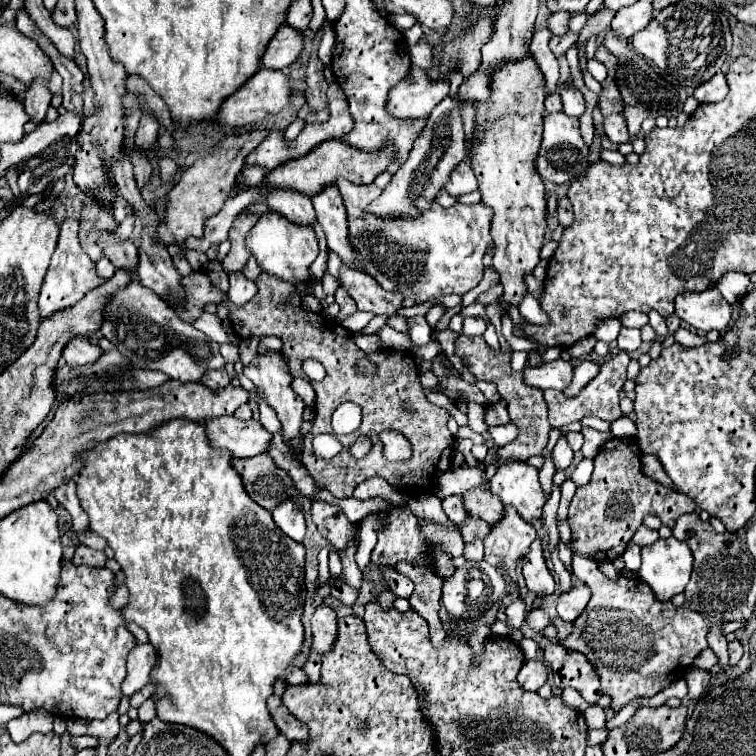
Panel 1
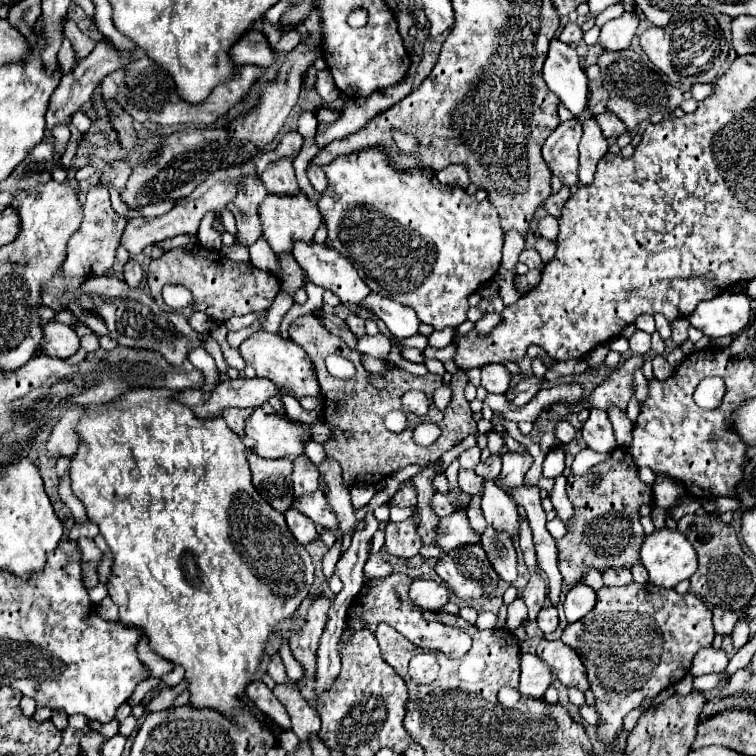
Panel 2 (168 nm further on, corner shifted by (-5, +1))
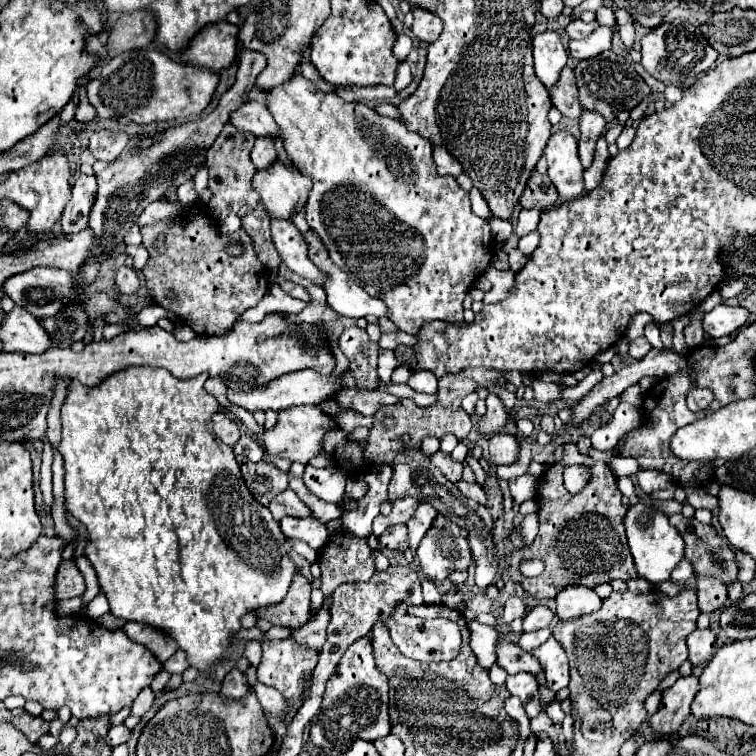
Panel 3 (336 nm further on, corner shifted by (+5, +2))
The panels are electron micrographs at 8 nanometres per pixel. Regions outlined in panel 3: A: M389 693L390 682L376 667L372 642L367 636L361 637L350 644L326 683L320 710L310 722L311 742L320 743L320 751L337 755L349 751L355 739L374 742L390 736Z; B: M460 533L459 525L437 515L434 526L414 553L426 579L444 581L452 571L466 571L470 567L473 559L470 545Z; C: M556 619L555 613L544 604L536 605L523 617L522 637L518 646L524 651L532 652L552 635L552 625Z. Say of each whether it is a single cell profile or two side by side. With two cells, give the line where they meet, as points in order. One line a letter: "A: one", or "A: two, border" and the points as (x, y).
A: one
B: one
C: two, border (551, 627), (537, 629), (523, 632)

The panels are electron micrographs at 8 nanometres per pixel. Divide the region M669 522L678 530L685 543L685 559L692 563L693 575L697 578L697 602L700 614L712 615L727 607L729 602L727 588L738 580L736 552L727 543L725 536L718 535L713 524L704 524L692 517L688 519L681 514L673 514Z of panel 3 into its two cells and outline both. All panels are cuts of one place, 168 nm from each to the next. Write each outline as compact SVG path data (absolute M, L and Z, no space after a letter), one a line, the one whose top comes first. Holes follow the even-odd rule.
M681 514L670 516L669 522L682 536L683 543L685 543L685 559L692 563L694 577L713 578L727 587L738 580L736 552L727 543L725 536L718 535L718 531L713 524L704 524L694 517L688 519Z
M697 578L697 602L700 614L712 615L727 607L729 602L727 586L713 578Z

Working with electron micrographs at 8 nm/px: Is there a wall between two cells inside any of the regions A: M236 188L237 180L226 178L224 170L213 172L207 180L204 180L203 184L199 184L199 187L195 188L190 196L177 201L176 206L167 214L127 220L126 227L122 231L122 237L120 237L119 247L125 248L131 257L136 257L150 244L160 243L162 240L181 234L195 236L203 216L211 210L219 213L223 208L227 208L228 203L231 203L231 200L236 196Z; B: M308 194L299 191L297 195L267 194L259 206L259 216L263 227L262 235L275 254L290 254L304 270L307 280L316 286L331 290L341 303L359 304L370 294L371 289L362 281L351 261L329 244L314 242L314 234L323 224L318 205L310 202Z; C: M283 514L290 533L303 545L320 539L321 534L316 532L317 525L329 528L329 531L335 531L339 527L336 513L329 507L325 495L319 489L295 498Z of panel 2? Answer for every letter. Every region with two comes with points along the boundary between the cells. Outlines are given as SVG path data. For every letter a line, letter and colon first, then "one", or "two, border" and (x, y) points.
A: one
B: two, border (312, 241), (304, 242), (297, 239), (291, 245), (291, 253)
C: two, border (291, 507), (309, 517), (316, 525)

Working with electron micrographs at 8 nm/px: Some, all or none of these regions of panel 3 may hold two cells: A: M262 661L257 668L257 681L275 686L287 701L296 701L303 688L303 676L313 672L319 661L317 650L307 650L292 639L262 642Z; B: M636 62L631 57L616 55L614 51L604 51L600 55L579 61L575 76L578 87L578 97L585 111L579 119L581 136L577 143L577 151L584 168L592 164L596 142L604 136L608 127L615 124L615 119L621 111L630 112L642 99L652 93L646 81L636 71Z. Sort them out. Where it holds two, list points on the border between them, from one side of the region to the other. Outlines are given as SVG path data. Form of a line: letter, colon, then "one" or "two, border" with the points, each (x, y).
A: one
B: two, border (585, 110), (589, 109), (597, 112), (609, 125)

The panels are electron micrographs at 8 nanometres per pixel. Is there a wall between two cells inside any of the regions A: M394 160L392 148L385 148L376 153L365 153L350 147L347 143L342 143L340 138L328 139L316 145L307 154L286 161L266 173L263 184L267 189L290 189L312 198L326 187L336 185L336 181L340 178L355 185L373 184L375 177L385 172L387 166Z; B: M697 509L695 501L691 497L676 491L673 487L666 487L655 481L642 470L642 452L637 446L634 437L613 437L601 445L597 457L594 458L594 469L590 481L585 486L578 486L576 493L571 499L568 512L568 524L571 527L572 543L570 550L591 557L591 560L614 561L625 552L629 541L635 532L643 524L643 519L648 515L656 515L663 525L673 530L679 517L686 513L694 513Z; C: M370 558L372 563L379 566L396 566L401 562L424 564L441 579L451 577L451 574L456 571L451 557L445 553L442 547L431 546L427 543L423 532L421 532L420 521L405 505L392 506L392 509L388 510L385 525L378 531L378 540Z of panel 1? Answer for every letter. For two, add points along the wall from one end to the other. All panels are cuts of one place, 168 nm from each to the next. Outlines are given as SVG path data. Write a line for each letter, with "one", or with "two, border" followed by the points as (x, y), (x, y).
A: one
B: one
C: one

